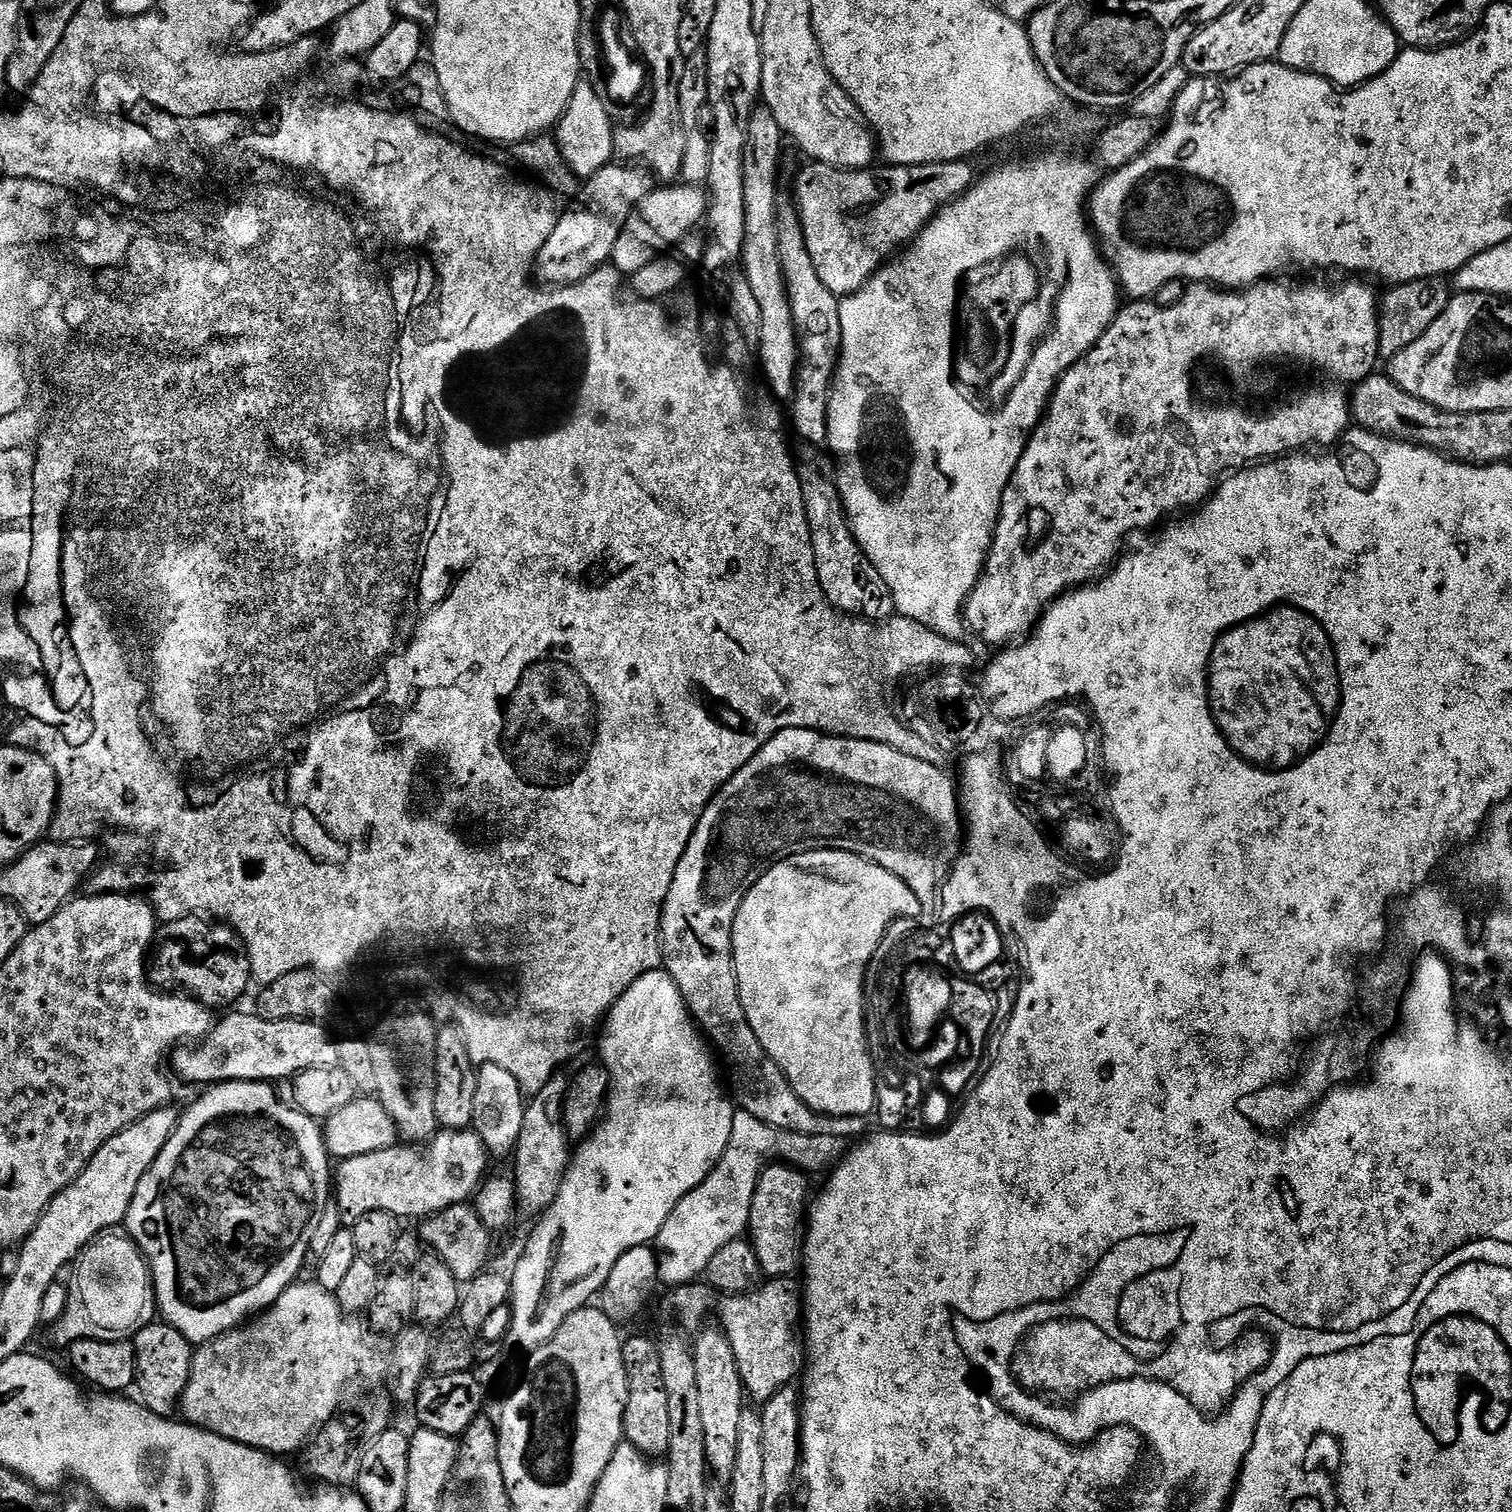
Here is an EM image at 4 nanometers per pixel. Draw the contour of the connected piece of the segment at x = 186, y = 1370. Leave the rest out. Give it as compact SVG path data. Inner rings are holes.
M167 1322L147 1324L141 1332L136 1333L134 1343L136 1346L136 1383L134 1388L135 1391L140 1391L139 1403L143 1404L145 1408L149 1408L154 1414L171 1417L177 1411L182 1394L186 1390L186 1382L190 1380L194 1346L174 1325Z

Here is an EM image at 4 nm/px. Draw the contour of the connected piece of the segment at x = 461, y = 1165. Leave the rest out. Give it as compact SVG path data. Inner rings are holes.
M471 1130L437 1131L423 1150L416 1146L397 1146L341 1160L334 1168L334 1202L340 1211L340 1223L351 1226L362 1218L362 1214L372 1214L374 1210L386 1210L401 1218L435 1216L450 1206L471 1201L489 1175L488 1163L490 1157L486 1146L478 1134Z

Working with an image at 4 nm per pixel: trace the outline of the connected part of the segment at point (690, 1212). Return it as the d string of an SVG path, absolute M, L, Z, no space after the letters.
M737 1111L734 1115L734 1126L730 1134L730 1142L722 1154L722 1158L714 1166L714 1170L701 1182L697 1188L690 1190L682 1202L666 1218L666 1226L656 1236L654 1241L655 1251L660 1262L660 1284L666 1286L679 1286L699 1281L710 1266L710 1258L722 1250L730 1242L741 1239L748 1231L750 1218L750 1202L754 1198L754 1190L758 1186L761 1172L773 1162L787 1164L799 1172L813 1174L821 1172L827 1174L844 1159L850 1147L849 1141L842 1138L833 1138L831 1134L794 1134L790 1130L772 1128L766 1122L754 1118L754 1114Z

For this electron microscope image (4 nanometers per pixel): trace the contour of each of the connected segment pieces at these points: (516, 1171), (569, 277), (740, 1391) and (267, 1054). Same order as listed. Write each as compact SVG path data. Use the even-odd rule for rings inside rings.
M557 1074L542 1086L542 1090L536 1096L527 1101L524 1117L522 1118L522 1134L518 1134L516 1150L511 1157L512 1169L510 1175L516 1182L516 1207L519 1215L539 1217L554 1202L554 1198L560 1189L560 1183L564 1177L564 1172L568 1169L570 1159L570 1141L568 1133L564 1131L562 1123L562 1109L564 1107L564 1098L568 1095L569 1077L564 1074Z
M611 162L585 179L582 184L584 189L577 194L576 201L569 208L567 205L561 211L558 226L554 226L554 234L550 234L546 246L542 246L536 256L535 279L540 279L544 286L567 286L585 280L595 268L605 267L611 261L614 242L618 240L618 234L622 234L624 223L636 209L636 204L642 202L642 198L646 198L646 194L652 191L654 180L651 179L653 177L643 167L625 166L620 162Z
M704 1326L691 1341L694 1374L698 1385L698 1407L702 1421L702 1435L706 1438L706 1458L713 1477L724 1482L731 1481L734 1457L738 1454L738 1421L746 1406L744 1383L738 1374L734 1350L723 1328Z
M229 1011L225 1020L217 1019L203 1040L191 1046L181 1046L171 1053L170 1068L177 1077L180 1075L188 1084L204 1084L200 1086L223 1084L226 1080L288 1082L300 1072L339 1065L336 1040L328 1037L323 1023L264 1020L251 1011L236 1011Z

